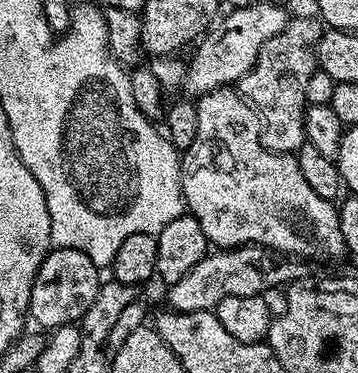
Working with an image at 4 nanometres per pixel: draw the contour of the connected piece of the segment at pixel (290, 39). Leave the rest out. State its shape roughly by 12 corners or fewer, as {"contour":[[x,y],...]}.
{"contour":[[289,18],[238,90],[266,149],[304,138],[306,81],[318,70],[315,18]]}

